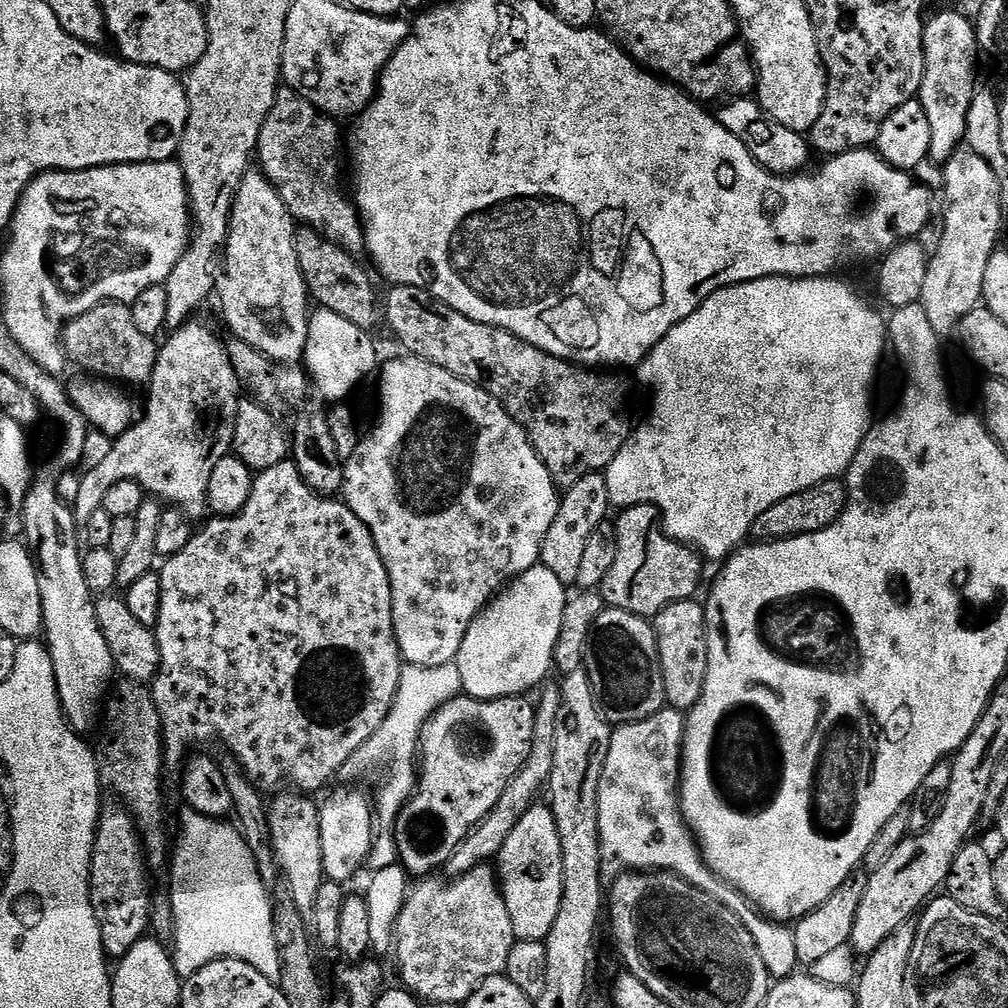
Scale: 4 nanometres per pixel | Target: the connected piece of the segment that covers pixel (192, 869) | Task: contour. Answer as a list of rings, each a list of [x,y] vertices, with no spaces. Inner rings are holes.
[[[189,815],[184,824],[184,837],[180,840],[180,860],[184,863],[184,885],[180,888],[179,904],[172,909],[174,941],[177,961],[184,960],[182,972],[185,977],[194,975],[202,966],[215,960],[241,960],[254,970],[266,974],[266,978],[279,981],[282,962],[280,947],[272,933],[272,906],[270,892],[262,882],[260,872],[256,869],[248,843],[235,827],[228,822],[213,820],[210,816]]]

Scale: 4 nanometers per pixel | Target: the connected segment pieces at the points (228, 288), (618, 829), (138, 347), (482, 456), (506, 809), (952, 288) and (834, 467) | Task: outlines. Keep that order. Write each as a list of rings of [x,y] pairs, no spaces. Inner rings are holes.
[[[249,170],[242,178],[242,186],[238,186],[238,194],[234,198],[228,241],[224,247],[214,293],[215,299],[220,299],[220,312],[235,339],[248,344],[254,351],[278,364],[293,366],[299,365],[304,359],[310,319],[308,287],[304,281],[302,266],[298,266],[297,231],[297,221],[288,213],[286,202],[282,202],[275,186],[264,177],[263,172]]]
[[[665,706],[650,718],[613,727],[610,750],[602,770],[602,782],[598,786],[598,834],[605,873],[615,878],[625,872],[675,872],[683,880],[689,880],[698,890],[728,905],[729,910],[744,923],[746,930],[750,930],[758,946],[758,954],[762,954],[762,962],[766,962],[769,977],[791,976],[798,968],[798,950],[794,946],[792,928],[787,923],[769,920],[763,912],[749,904],[735,886],[727,884],[721,876],[712,872],[700,855],[696,837],[684,823],[684,816],[680,812],[680,761],[684,759],[685,723],[685,713]]]
[[[105,302],[96,304],[86,314],[73,316],[64,326],[64,356],[72,359],[84,374],[115,382],[147,385],[154,374],[158,344],[153,337],[142,334],[134,323],[134,314],[127,304]]]
[[[408,354],[403,357],[405,360],[392,360],[388,365],[381,367],[378,372],[380,376],[380,409],[376,412],[376,425],[359,441],[355,446],[355,452],[346,460],[344,464],[344,486],[342,491],[342,499],[347,504],[357,518],[370,530],[370,534],[374,538],[374,546],[378,550],[378,554],[382,558],[382,562],[386,566],[386,574],[390,578],[390,586],[392,587],[392,616],[396,620],[394,622],[394,634],[396,641],[400,647],[400,655],[405,665],[413,664],[419,668],[437,668],[438,666],[446,666],[453,663],[458,654],[458,650],[462,646],[462,638],[466,638],[466,630],[471,624],[474,617],[479,614],[492,597],[505,587],[509,582],[521,576],[526,570],[530,570],[535,564],[540,563],[540,551],[542,550],[542,542],[546,538],[546,530],[550,530],[550,522],[554,522],[554,514],[558,514],[560,509],[560,496],[556,483],[552,480],[550,470],[546,470],[546,466],[540,461],[540,456],[532,449],[532,443],[528,441],[528,436],[522,430],[522,426],[518,426],[518,422],[514,422],[514,418],[510,418],[510,414],[501,404],[496,401],[493,396],[486,394],[486,390],[482,390],[478,386],[474,386],[470,382],[466,382],[462,378],[458,378],[454,374],[450,374],[446,370],[442,370],[442,366],[434,366],[425,360],[419,360],[418,357]]]
[[[556,682],[552,683],[549,683],[539,693],[539,695],[541,694],[540,701],[538,699],[535,701],[536,717],[534,718],[532,749],[522,770],[518,770],[518,774],[514,774],[514,778],[510,778],[506,790],[502,790],[502,798],[498,798],[498,802],[494,805],[494,810],[490,810],[490,814],[486,814],[486,818],[482,818],[482,822],[478,822],[478,826],[474,830],[470,830],[470,834],[466,834],[466,838],[462,838],[462,842],[458,842],[458,850],[454,850],[454,854],[446,865],[447,871],[452,871],[449,873],[469,872],[487,865],[491,856],[492,859],[499,857],[502,846],[506,842],[506,838],[510,838],[514,826],[518,826],[520,819],[534,807],[539,801],[536,800],[539,796],[541,799],[550,774],[554,770],[554,730],[560,705],[560,685]]]
[[[969,150],[955,152],[943,165],[942,172],[942,246],[928,261],[920,303],[924,305],[926,318],[930,318],[930,326],[934,326],[936,335],[947,338],[959,329],[962,318],[966,318],[970,310],[981,307],[987,262],[998,249],[996,239],[1000,236],[1000,223],[1006,220],[1006,215],[1000,208],[998,179],[978,154]]]
[[[771,276],[735,284],[710,294],[710,298],[706,298],[706,302],[702,302],[702,306],[694,310],[690,318],[673,326],[662,342],[658,342],[658,346],[652,348],[652,353],[638,365],[639,383],[652,387],[652,409],[641,424],[639,421],[635,425],[632,435],[603,473],[609,505],[616,507],[617,504],[617,509],[623,510],[635,504],[653,504],[660,511],[662,527],[671,540],[695,548],[705,561],[727,560],[749,539],[758,514],[766,514],[770,506],[782,502],[782,498],[790,498],[790,494],[802,494],[802,490],[810,490],[810,486],[818,486],[847,473],[874,423],[872,387],[876,384],[876,371],[884,356],[884,344],[888,343],[885,317],[880,317],[850,285],[839,284],[836,278]]]

